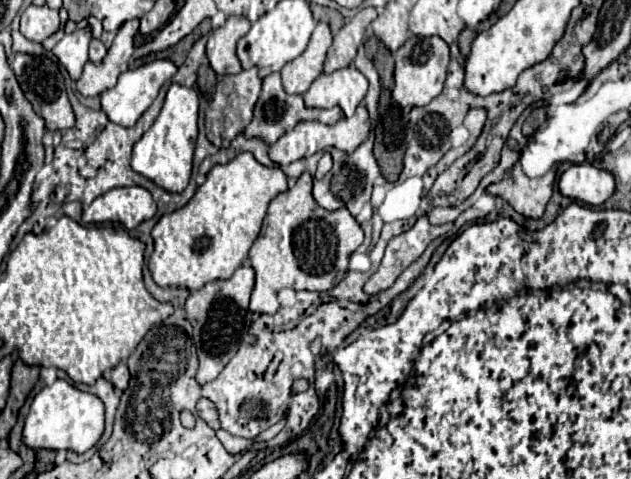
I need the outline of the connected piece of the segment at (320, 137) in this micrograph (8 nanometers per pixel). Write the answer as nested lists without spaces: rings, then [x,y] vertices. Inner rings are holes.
[[[362,102],[352,118],[340,118],[334,126],[328,126],[328,124],[322,124],[322,122],[316,122],[316,120],[298,122],[298,126],[294,126],[290,132],[280,136],[278,142],[274,142],[270,146],[270,160],[274,164],[278,164],[278,166],[284,166],[284,164],[290,164],[294,160],[300,160],[304,156],[312,156],[312,154],[316,154],[320,150],[326,150],[330,146],[352,154],[368,138],[368,132],[370,132],[370,120],[368,120],[366,104]]]

